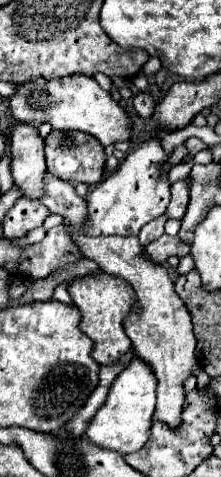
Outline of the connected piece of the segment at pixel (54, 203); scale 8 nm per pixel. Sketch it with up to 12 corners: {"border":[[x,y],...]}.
{"border":[[46,174],[40,202],[82,256],[134,288],[124,332],[178,426],[196,366],[190,314],[138,236],[88,236],[86,200]]}

